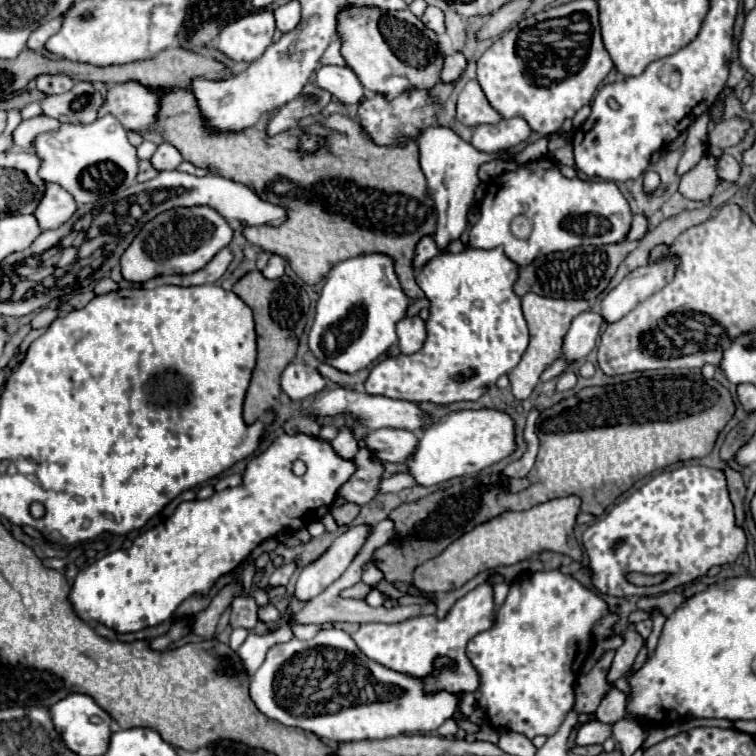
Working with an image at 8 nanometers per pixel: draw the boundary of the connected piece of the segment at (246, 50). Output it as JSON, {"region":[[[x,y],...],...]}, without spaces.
{"region":[[[257,11],[253,15],[241,17],[221,29],[215,49],[225,53],[233,61],[255,61],[273,43],[275,33],[273,11]]]}

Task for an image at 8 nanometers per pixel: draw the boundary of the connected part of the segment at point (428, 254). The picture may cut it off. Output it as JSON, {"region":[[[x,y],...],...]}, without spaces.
{"region":[[[421,237],[419,245],[415,245],[415,261],[411,261],[413,269],[423,269],[435,255],[439,254],[439,249],[435,245],[435,237]]]}

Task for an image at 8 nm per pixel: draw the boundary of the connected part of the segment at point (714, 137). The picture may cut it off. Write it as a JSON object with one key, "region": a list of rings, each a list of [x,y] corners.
{"region":[[[731,117],[731,119],[717,121],[713,129],[707,133],[707,153],[715,157],[715,161],[719,161],[719,157],[723,155],[727,147],[739,145],[745,139],[749,129],[751,129],[749,119]]]}

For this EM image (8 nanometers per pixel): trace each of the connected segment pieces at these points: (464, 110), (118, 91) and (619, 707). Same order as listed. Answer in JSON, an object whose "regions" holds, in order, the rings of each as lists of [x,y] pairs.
{"regions":[[[[467,81],[457,99],[457,121],[467,127],[483,123],[499,123],[501,115],[491,107],[477,81]]],[[[129,81],[119,85],[109,85],[109,93],[99,115],[111,113],[115,115],[121,125],[129,131],[143,131],[153,129],[155,115],[159,111],[159,93]]],[[[611,689],[605,695],[605,699],[601,701],[595,713],[596,719],[606,724],[615,724],[626,717],[625,705],[626,698],[621,698],[621,693],[613,693],[613,689]]]]}

